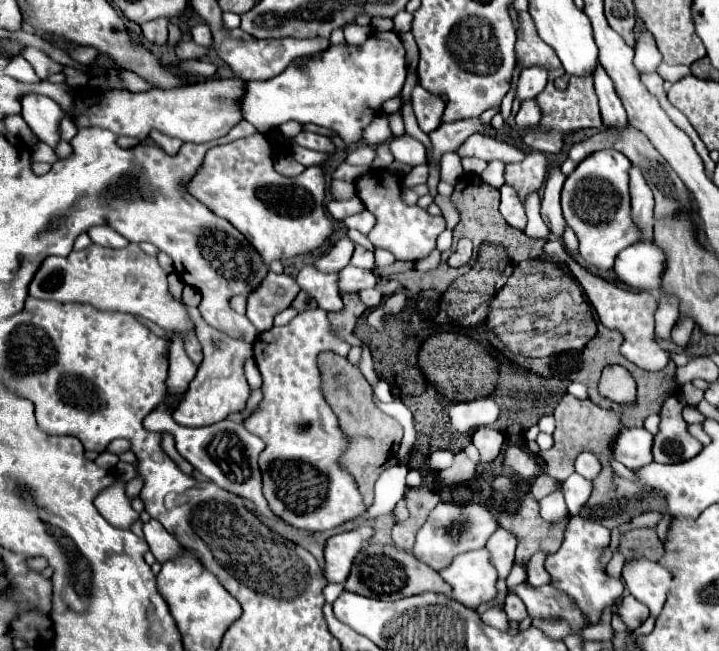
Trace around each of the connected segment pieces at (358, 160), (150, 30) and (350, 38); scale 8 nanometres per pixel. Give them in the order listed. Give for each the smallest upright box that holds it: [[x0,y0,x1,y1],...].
[[348,143,376,167],[142,17,168,45],[344,23,372,45]]

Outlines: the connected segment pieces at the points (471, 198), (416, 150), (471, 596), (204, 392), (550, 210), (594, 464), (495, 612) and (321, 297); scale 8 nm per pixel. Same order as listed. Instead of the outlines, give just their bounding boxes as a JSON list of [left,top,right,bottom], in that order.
[[452,173,546,281],[390,133,426,165],[440,547,498,609],[172,305,252,427],[542,157,566,237],[574,452,600,479],[480,609,510,631],[298,265,344,311]]

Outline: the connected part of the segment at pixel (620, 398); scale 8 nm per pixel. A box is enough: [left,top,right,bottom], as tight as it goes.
[598,365,637,405]

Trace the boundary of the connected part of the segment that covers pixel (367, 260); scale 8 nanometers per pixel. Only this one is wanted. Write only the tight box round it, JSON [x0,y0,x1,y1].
[350,245,374,269]

